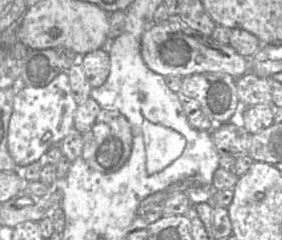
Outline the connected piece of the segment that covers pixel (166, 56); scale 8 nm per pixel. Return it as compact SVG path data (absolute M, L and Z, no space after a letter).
M172 18L155 23L141 38L141 55L146 65L155 73L165 76L185 77L205 72L225 73L240 78L249 72L249 59L237 53L228 44L221 44Z

